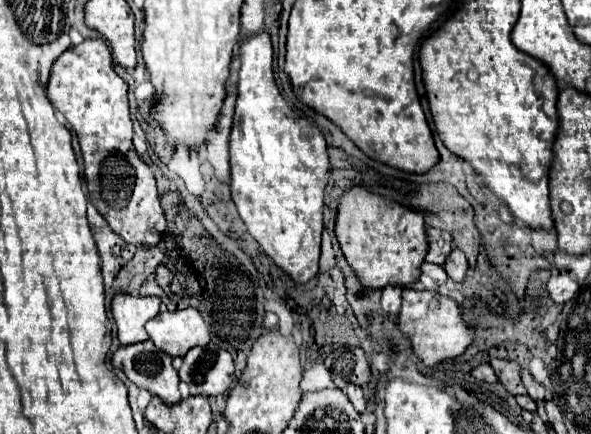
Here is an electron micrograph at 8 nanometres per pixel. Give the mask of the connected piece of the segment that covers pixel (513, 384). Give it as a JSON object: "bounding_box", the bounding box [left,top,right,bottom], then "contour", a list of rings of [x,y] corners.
{"bounding_box":[490,358,526,396],"contour":[[[492,358],[492,360],[490,360],[490,366],[494,368],[498,380],[502,382],[502,386],[504,386],[510,394],[514,394],[514,396],[526,394],[526,388],[524,388],[524,384],[522,384],[522,380],[520,380],[520,366],[518,366],[518,362]]]}

